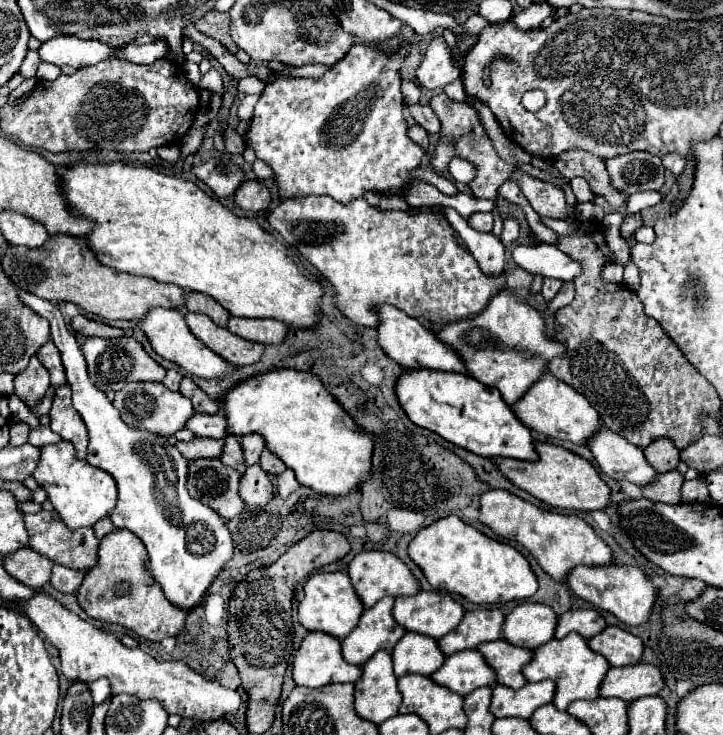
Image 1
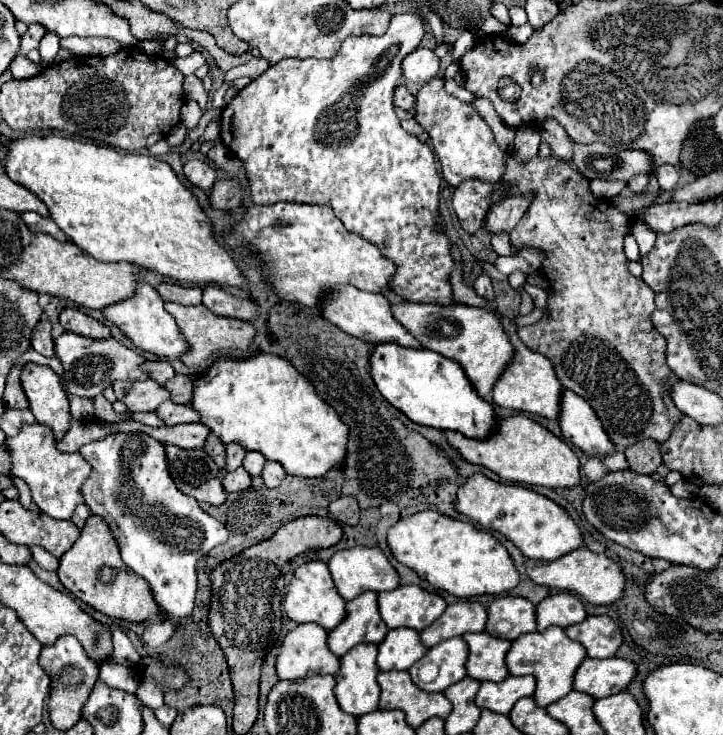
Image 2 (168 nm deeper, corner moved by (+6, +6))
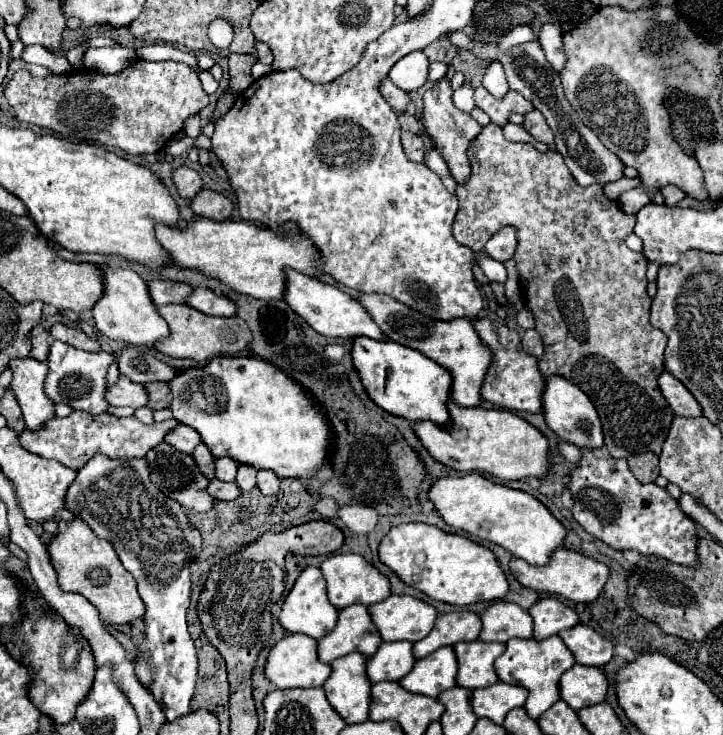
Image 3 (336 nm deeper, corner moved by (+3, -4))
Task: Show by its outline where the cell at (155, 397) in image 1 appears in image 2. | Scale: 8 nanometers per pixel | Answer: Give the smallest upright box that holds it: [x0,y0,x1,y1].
[115,380,171,412]

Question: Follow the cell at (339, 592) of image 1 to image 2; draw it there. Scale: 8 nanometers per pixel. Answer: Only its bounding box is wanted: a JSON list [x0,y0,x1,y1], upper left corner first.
[285,560,345,630]

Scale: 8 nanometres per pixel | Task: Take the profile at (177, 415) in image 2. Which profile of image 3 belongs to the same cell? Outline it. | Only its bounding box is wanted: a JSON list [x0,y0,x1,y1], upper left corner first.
[20,410,178,470]

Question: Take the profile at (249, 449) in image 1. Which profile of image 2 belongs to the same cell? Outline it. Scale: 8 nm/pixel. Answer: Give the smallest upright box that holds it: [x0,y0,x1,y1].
[225,442,247,470]

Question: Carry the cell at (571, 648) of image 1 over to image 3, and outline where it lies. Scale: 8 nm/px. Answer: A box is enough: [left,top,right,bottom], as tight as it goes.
[494,636,574,718]

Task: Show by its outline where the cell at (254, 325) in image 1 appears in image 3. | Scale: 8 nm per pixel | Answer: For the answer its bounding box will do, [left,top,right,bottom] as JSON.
[188,288,236,316]

